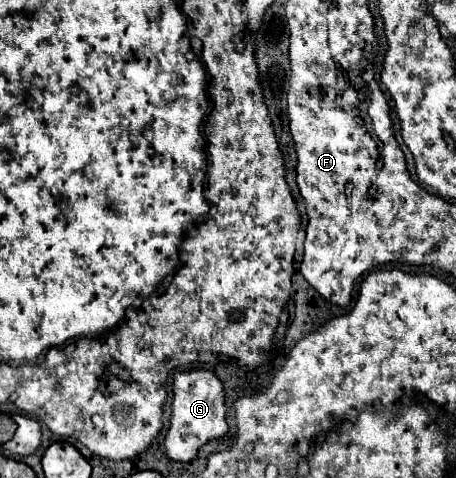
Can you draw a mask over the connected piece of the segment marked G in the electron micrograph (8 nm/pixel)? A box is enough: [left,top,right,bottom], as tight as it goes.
[165,370,227,462]

